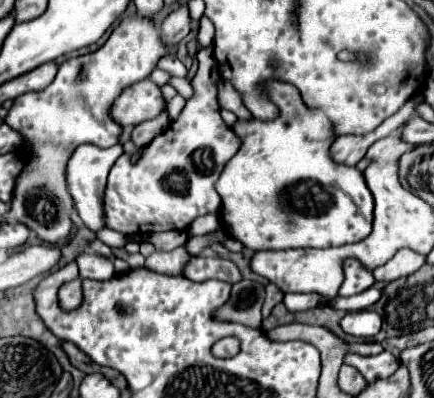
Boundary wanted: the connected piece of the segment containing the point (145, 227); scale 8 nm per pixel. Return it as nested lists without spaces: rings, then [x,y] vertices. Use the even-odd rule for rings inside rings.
[[[201,49],[197,61],[199,71],[191,81],[193,97],[187,99],[179,117],[149,145],[139,149],[141,157],[137,161],[131,161],[131,157],[123,153],[111,167],[103,201],[103,217],[109,229],[123,235],[149,235],[169,229],[181,231],[187,229],[195,217],[219,209],[221,199],[213,189],[213,181],[217,181],[225,161],[233,157],[233,151],[239,149],[239,139],[219,115],[217,87],[211,81],[211,69],[215,67],[213,51]]]

